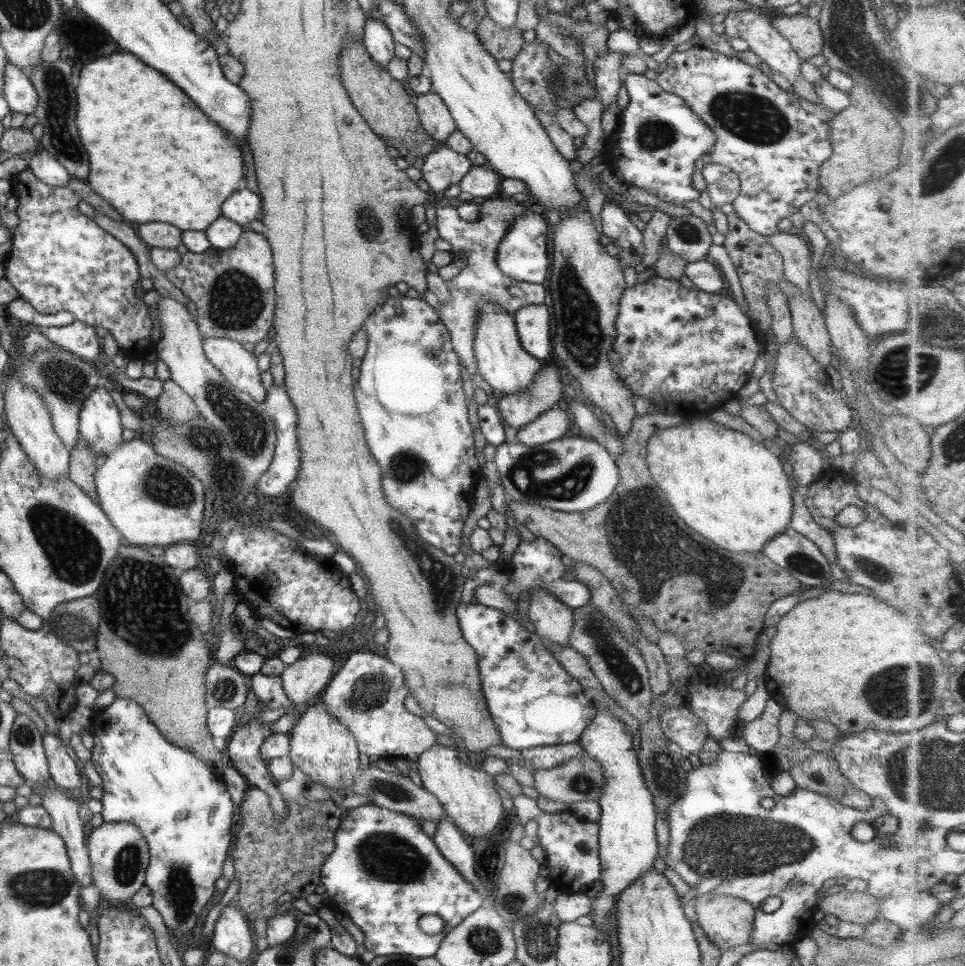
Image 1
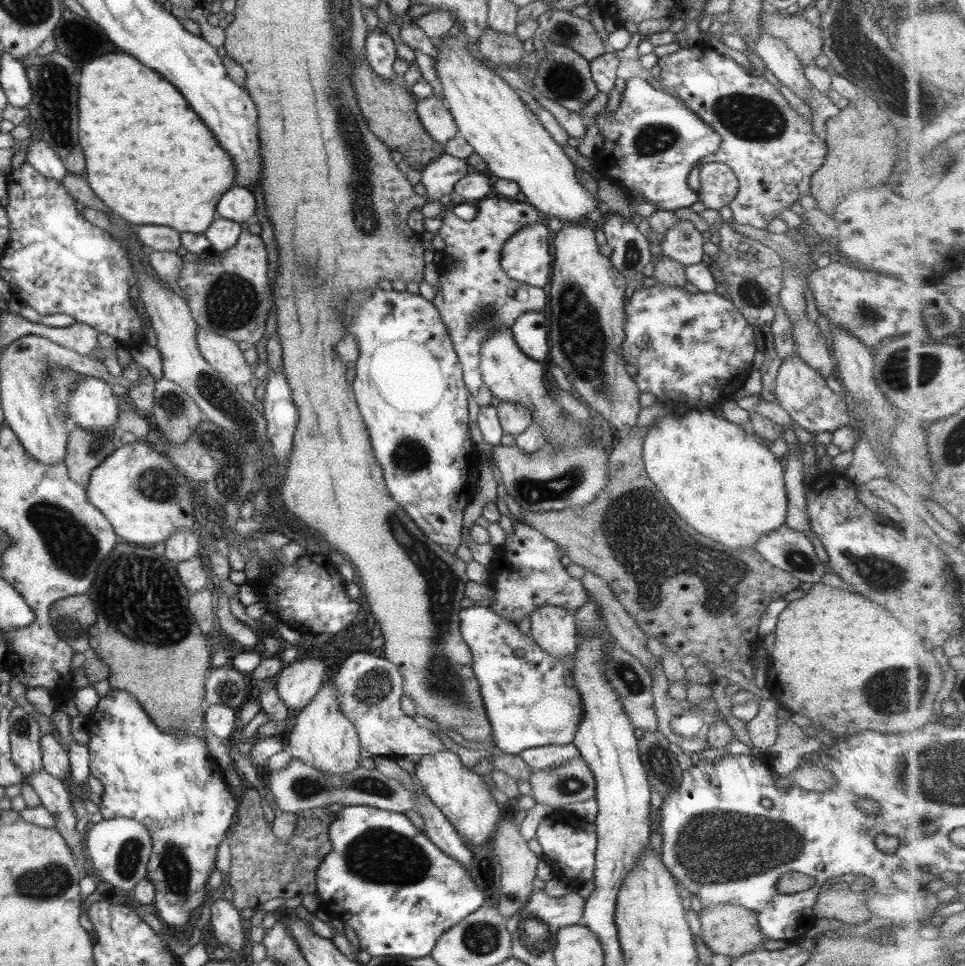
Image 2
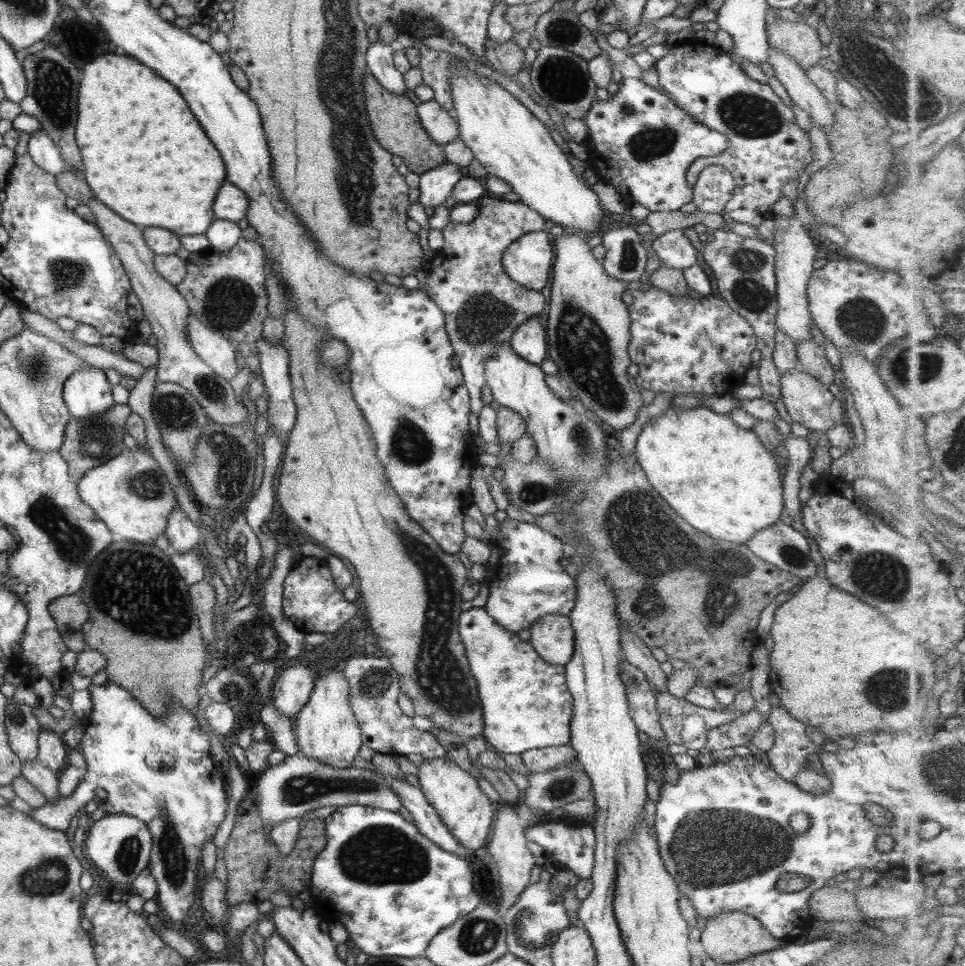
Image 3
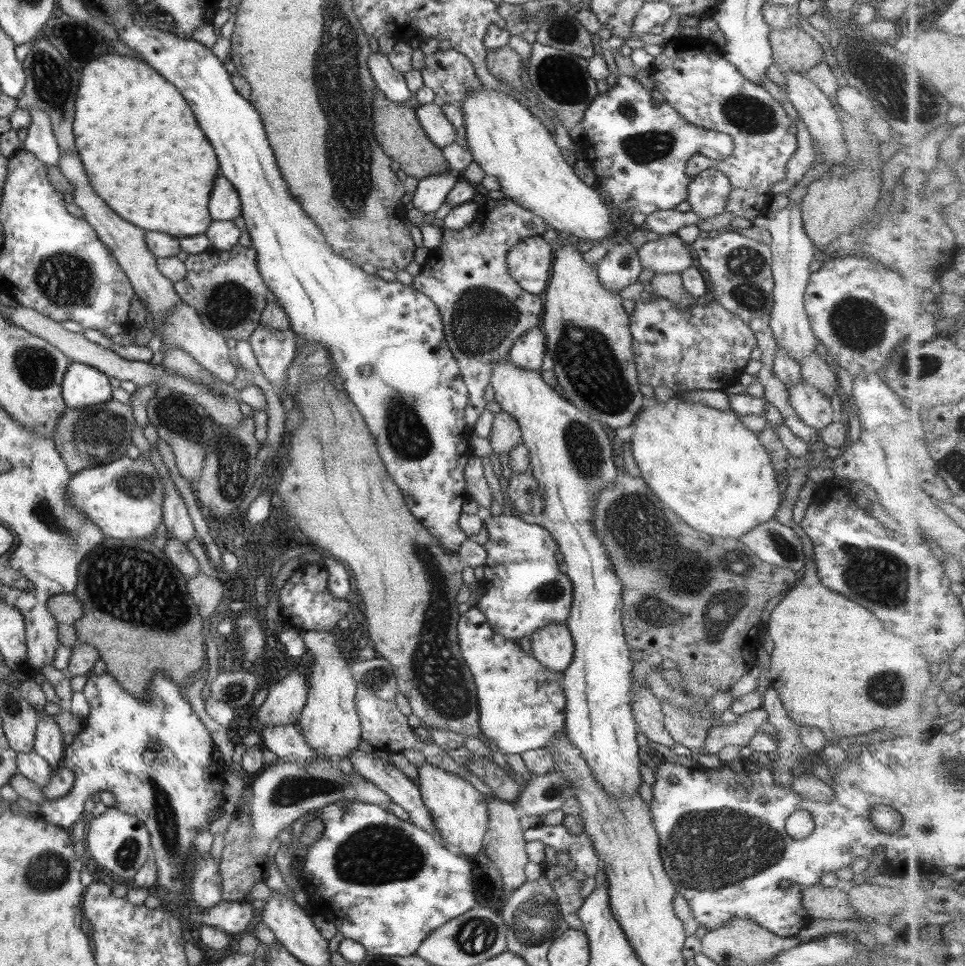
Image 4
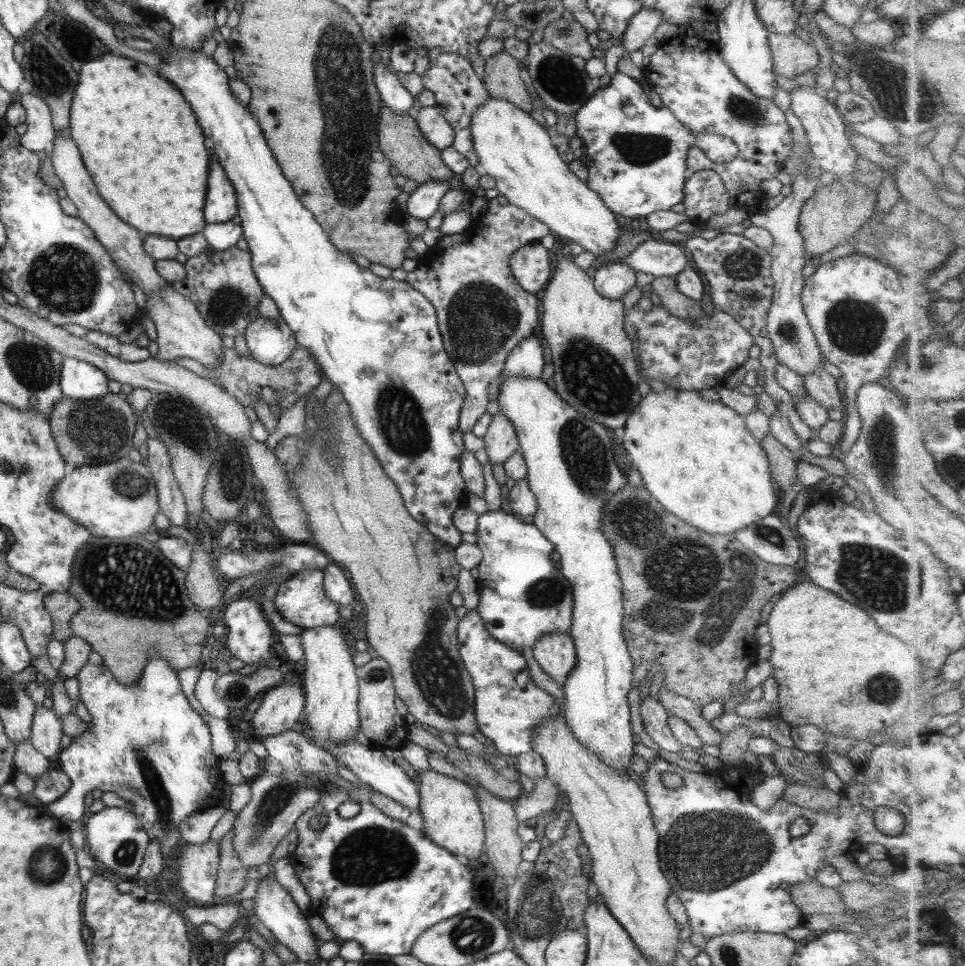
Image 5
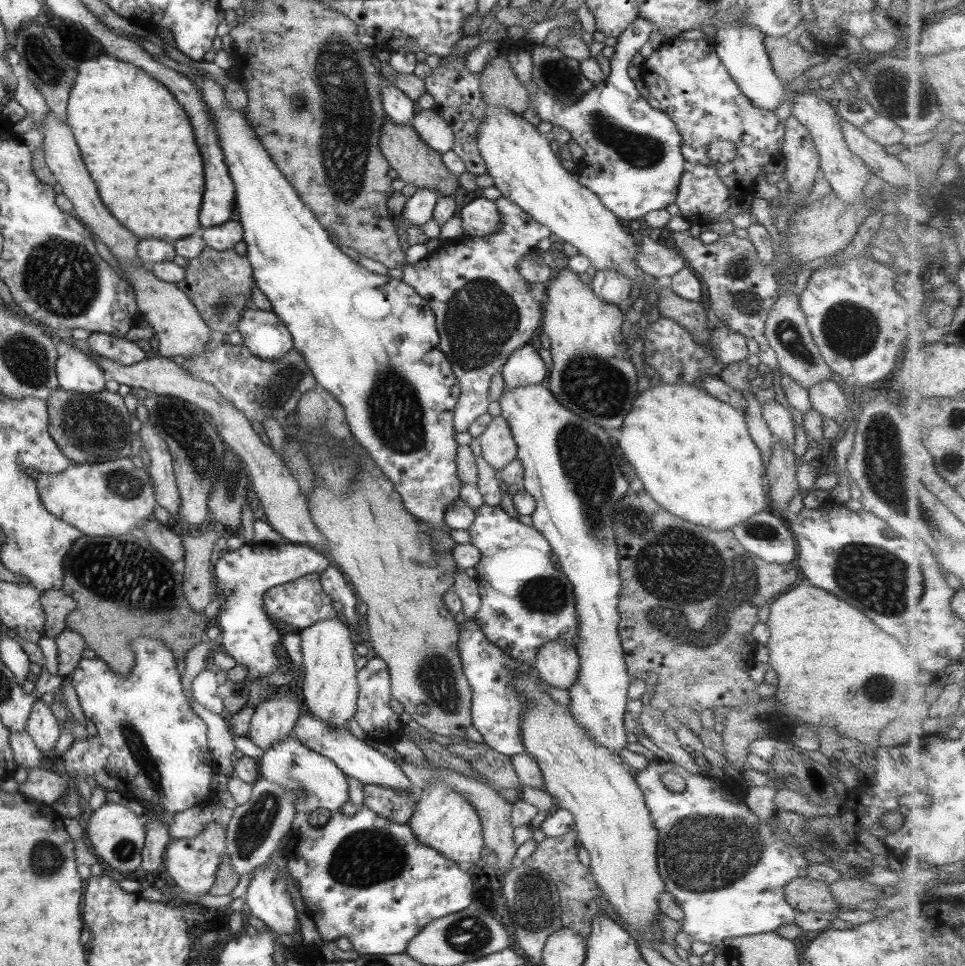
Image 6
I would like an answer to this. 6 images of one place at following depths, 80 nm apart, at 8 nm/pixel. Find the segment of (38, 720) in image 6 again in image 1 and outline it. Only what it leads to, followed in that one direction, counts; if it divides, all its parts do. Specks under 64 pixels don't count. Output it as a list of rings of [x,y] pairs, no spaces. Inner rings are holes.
[[[45,733],[42,736],[44,755],[47,761],[47,772],[52,781],[61,788],[72,792],[86,789],[83,776],[71,759],[57,736]]]

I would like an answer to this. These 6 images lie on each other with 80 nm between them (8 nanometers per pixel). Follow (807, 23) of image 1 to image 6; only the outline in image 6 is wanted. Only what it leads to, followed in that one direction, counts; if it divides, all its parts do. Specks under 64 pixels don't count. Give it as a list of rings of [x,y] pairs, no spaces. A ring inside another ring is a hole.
[[[767,36],[762,40],[763,46],[765,47],[765,52],[769,57],[772,71],[775,76],[782,82],[789,82],[797,76],[801,76],[804,70],[807,70],[814,64],[819,64],[826,61],[826,57],[817,52],[806,53],[797,44],[797,41],[788,41],[784,36]]]

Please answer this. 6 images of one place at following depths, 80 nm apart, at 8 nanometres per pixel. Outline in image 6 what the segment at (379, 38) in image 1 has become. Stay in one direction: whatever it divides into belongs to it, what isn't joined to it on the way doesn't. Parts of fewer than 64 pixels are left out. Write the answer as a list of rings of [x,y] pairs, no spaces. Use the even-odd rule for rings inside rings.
[[[381,77],[381,102],[384,117],[393,121],[393,125],[410,125],[413,120],[413,102],[393,83]]]

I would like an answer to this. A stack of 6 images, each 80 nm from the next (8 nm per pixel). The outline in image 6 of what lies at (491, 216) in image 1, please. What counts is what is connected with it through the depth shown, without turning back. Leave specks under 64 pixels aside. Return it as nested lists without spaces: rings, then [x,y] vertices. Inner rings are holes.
[[[508,198],[494,200],[500,218],[497,232],[482,238],[451,238],[440,242],[437,251],[423,256],[418,263],[403,265],[401,280],[408,284],[428,303],[433,311],[438,332],[438,347],[446,356],[459,385],[459,397],[454,404],[452,427],[454,432],[465,432],[480,414],[486,412],[487,395],[491,376],[505,364],[507,357],[517,348],[528,343],[533,332],[542,322],[541,304],[547,302],[547,284],[529,284],[520,274],[517,263],[535,249],[541,238],[547,238],[550,230],[532,219]]]

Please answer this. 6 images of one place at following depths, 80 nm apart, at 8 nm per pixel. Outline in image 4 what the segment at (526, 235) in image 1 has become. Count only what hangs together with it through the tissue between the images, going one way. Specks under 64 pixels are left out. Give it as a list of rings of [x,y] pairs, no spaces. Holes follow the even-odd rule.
[[[528,236],[509,249],[505,264],[521,290],[537,295],[545,290],[550,275],[551,250],[541,236]]]

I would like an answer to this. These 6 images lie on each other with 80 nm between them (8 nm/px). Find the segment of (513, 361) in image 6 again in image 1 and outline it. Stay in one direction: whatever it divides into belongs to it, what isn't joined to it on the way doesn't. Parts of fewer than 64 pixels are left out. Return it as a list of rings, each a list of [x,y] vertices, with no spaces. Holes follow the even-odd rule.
[[[528,304],[516,310],[512,319],[521,348],[538,361],[547,358],[551,352],[547,308],[543,304],[541,306]]]

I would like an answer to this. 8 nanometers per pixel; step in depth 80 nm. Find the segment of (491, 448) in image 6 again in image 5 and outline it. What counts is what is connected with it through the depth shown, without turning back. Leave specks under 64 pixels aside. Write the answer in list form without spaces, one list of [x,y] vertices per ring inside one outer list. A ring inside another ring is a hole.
[[[501,413],[491,417],[489,426],[482,436],[486,458],[491,465],[504,463],[518,450],[513,425]]]

